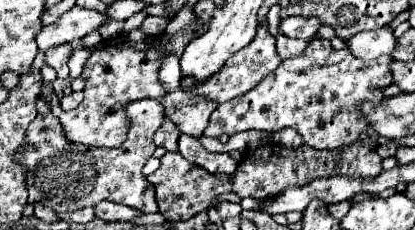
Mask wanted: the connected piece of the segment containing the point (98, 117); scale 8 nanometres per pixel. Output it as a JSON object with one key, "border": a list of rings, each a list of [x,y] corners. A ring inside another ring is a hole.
{"border":[[[193,32],[179,34],[171,38],[167,46],[151,46],[149,50],[133,50],[129,46],[123,46],[125,38],[117,36],[113,40],[107,40],[99,52],[93,52],[89,60],[83,66],[83,76],[87,78],[85,86],[85,100],[71,112],[63,112],[59,116],[65,136],[71,142],[79,142],[85,146],[121,146],[127,132],[127,118],[123,114],[123,106],[131,100],[141,98],[161,98],[163,86],[157,80],[157,56],[165,54],[177,54],[181,56],[185,46],[191,42]]]}

